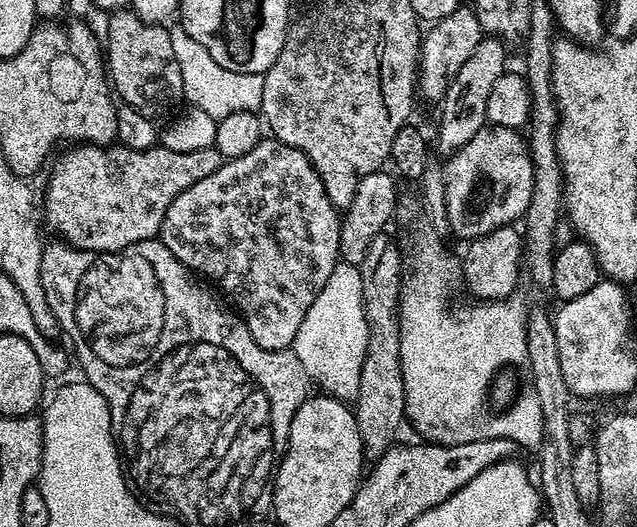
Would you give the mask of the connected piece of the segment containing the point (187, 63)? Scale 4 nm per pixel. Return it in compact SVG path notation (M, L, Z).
M177 26L169 33L171 42L175 46L175 58L181 67L183 74L183 86L185 87L185 100L192 107L211 114L214 120L227 118L227 114L239 114L240 112L257 112L263 102L262 74L239 74L235 70L223 70L191 34L187 34L184 28Z

